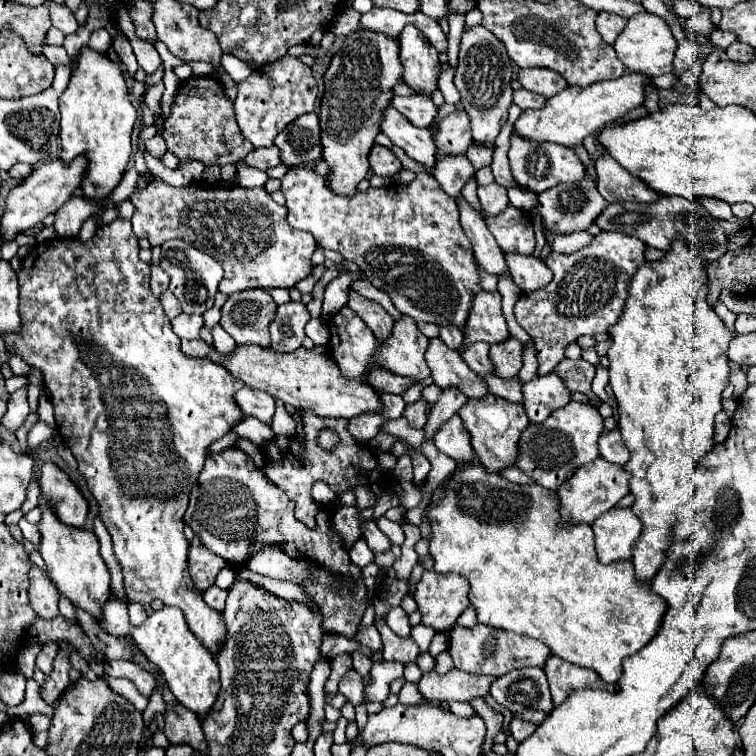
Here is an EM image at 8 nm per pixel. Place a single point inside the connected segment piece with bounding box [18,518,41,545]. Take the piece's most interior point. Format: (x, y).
(31, 532)

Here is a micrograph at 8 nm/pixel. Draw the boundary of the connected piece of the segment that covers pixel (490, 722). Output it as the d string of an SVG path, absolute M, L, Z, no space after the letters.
M479 697L479 699L471 699L469 705L473 707L473 711L477 711L477 715L481 715L481 717L485 719L487 737L485 737L485 743L483 743L483 753L489 753L491 747L493 747L493 735L501 731L501 723L503 723L504 720L503 713L491 709L481 697Z

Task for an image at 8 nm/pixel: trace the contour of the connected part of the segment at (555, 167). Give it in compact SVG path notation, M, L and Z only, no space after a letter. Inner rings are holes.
M511 135L509 163L513 179L523 189L533 193L543 193L545 189L557 187L559 183L577 183L585 177L585 167L573 149L555 143L525 143L525 139L517 139L517 135Z

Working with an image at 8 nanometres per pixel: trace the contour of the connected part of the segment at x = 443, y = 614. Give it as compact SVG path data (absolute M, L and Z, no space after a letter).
M425 571L415 589L415 601L423 615L423 623L435 631L447 633L469 607L469 583L461 575L437 575Z

